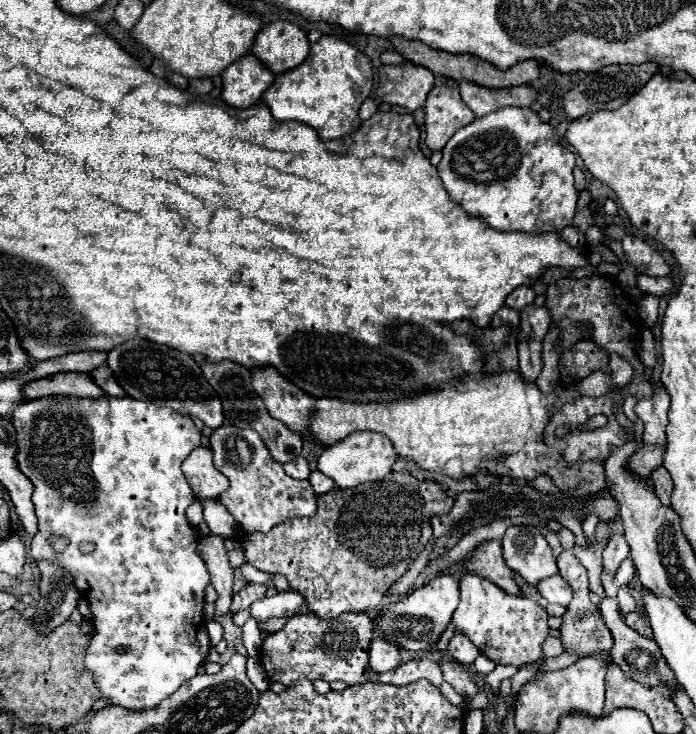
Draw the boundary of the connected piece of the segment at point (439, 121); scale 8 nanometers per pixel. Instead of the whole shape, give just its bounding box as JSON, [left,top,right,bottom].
[425,85,475,151]

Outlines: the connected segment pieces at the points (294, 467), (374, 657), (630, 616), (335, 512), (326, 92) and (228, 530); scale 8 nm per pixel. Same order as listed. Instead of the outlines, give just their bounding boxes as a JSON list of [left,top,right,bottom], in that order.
[[285,457,311,479],[369,637,401,673],[625,611,653,637],[243,473,453,619],[263,37,371,141],[201,499,237,537]]

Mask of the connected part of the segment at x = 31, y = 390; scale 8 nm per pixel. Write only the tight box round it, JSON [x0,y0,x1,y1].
[23,373,103,399]

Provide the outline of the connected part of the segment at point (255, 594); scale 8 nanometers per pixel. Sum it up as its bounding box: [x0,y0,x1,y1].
[231,583,267,613]

